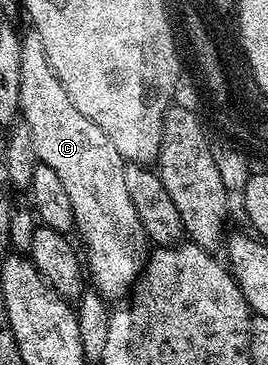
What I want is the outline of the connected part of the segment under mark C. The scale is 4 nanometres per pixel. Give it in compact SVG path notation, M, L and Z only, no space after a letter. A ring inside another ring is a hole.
M27 31L21 34L21 38L21 120L28 131L32 131L32 147L36 147L39 162L52 167L66 189L74 212L74 228L77 236L82 236L86 243L84 265L89 280L90 277L94 280L91 281L93 288L107 302L117 302L127 296L148 256L148 238L124 184L127 162L122 160L120 151L112 147L112 139L108 139L108 135L104 135L88 115L80 115L80 111L72 107L68 91L64 91L48 63L40 35Z

